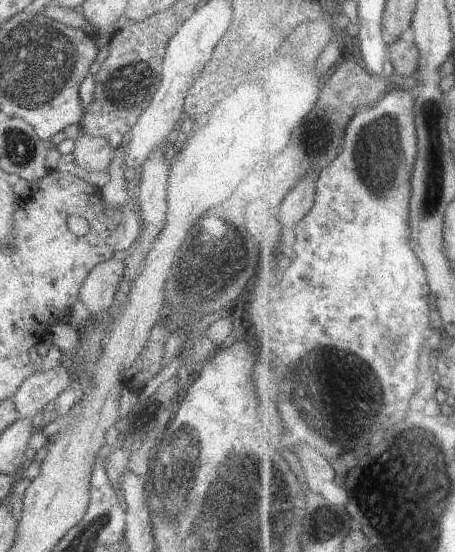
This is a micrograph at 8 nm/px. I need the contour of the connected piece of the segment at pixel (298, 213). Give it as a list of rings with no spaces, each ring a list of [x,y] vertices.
[[[311,173],[299,181],[299,185],[293,189],[293,193],[285,199],[281,209],[281,223],[285,227],[297,225],[303,217],[307,217],[315,205],[317,199],[317,177],[319,173]]]

